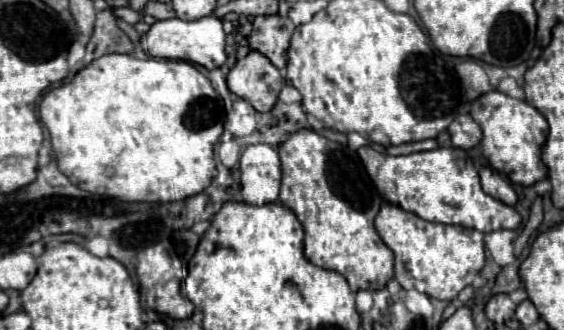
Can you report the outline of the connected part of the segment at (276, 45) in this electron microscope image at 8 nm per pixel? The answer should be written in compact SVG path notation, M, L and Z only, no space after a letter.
M257 16L253 20L253 32L249 34L251 50L261 52L271 60L271 64L279 70L287 64L287 48L295 24L289 18L273 16Z

